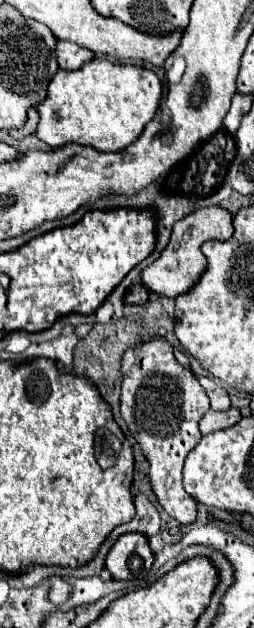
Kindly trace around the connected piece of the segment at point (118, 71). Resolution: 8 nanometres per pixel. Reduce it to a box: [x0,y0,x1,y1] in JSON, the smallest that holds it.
[35,59,163,151]

